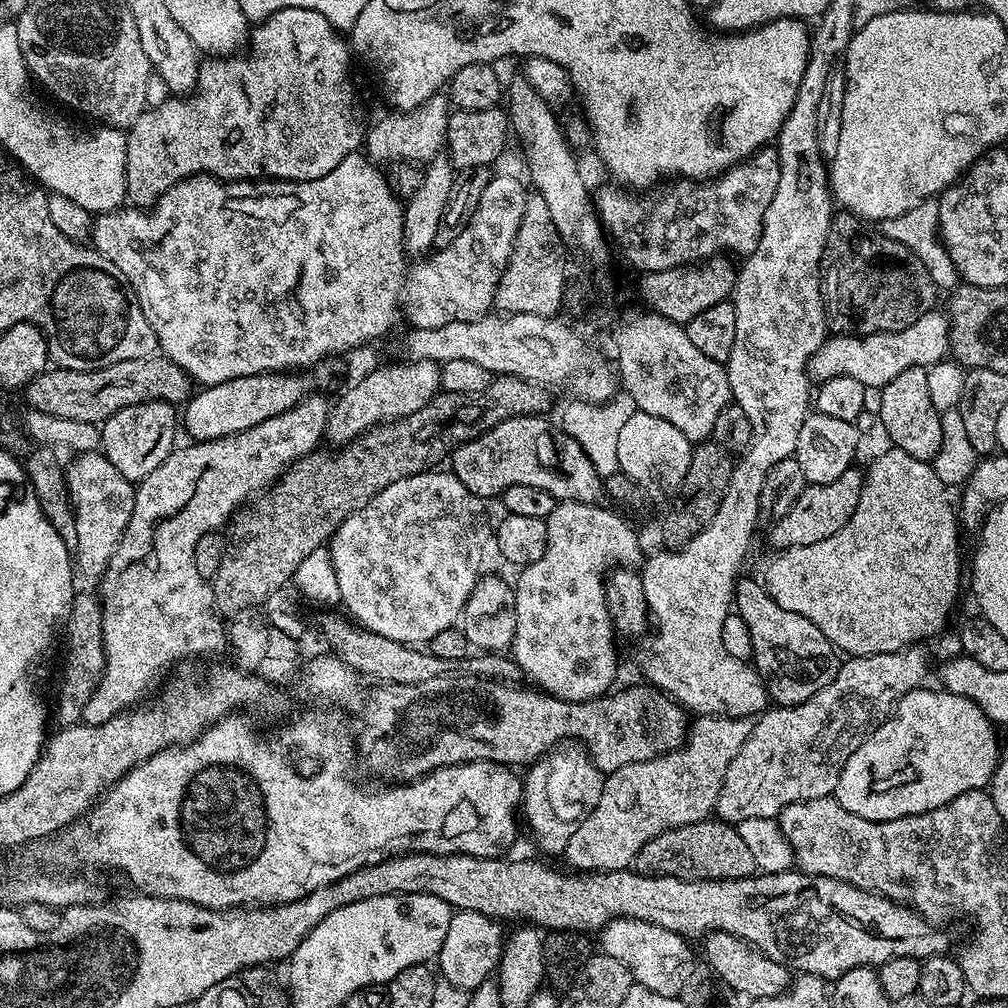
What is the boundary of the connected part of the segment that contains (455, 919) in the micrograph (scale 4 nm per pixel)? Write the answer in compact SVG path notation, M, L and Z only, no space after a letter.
M474 910L453 911L450 918L450 930L446 930L446 942L438 957L438 972L455 988L474 990L483 980L489 979L500 967L500 955L504 949L506 932L490 916L476 913Z

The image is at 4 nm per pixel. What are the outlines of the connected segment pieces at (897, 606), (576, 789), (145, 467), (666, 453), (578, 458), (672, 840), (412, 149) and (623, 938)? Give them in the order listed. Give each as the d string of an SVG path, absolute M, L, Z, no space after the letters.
M892 446L889 447L889 452L884 452L869 468L864 472L864 485L862 486L862 494L858 498L858 506L854 510L854 514L850 518L850 522L846 522L846 526L842 526L842 530L838 530L838 534L834 534L830 538L826 538L822 542L814 542L810 546L798 546L797 548L785 548L772 560L772 565L768 568L768 573L762 576L763 583L766 585L770 595L774 598L774 602L778 602L778 606L786 606L786 610L794 610L794 614L802 614L802 618L810 618L810 622L814 622L814 626L818 626L818 630L822 630L822 634L826 634L826 638L835 646L841 653L853 656L873 656L874 654L886 654L887 652L901 652L903 648L908 648L917 645L919 642L924 642L927 636L936 636L948 624L948 619L952 616L952 607L956 604L956 595L960 592L960 536L956 533L958 529L958 516L954 511L954 504L948 501L946 493L946 485L940 481L936 471L932 469L931 463L927 460L919 460L910 454L906 454L902 449Z
M565 742L544 753L527 765L522 776L522 816L528 819L528 828L536 844L544 852L563 853L574 830L598 806L606 779L584 747L575 742Z
M165 400L138 402L134 406L126 406L126 410L118 410L100 428L101 447L104 457L122 474L122 478L133 482L145 480L172 453L176 440L176 424L178 428L178 408Z
M637 410L630 416L629 421L622 426L621 433L618 434L618 462L620 471L624 472L637 484L642 486L647 495L673 497L679 491L680 484L684 481L687 470L692 461L693 441L686 438L676 426L670 424L665 419L657 418L652 414Z
M543 415L510 418L481 436L457 444L450 453L452 475L476 496L499 497L510 486L538 486L550 490L556 501L573 500L583 504L597 503L605 495L604 481L586 458L586 450L570 438L564 429Z
M719 818L671 828L650 838L638 850L634 868L643 876L673 876L683 880L737 880L758 872L754 854L746 847L739 827L725 824Z
M447 95L431 96L427 102L408 112L392 110L389 113L373 128L371 125L367 129L366 155L369 160L380 166L396 166L401 162L431 162L445 151L450 115L450 100Z
M623 916L599 929L599 936L603 955L618 958L630 970L633 981L651 992L679 997L696 972L696 956L688 946L689 941L670 930L662 930L662 926Z

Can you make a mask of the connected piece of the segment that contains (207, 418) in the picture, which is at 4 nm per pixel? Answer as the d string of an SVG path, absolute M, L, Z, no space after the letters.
M295 371L263 372L246 378L234 378L230 382L210 384L201 387L182 408L182 424L188 427L193 441L213 440L230 434L238 434L242 430L250 430L250 426L258 426L258 422L266 422L266 418L274 418L274 414L282 414L309 395L308 380L304 374Z

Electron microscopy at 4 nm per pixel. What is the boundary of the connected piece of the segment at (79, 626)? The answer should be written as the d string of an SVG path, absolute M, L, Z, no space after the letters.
M77 591L72 597L72 611L66 621L68 653L64 656L64 677L60 680L60 697L56 700L56 716L61 725L77 723L84 715L86 702L100 685L104 673L104 639L102 638L102 610L95 595Z

